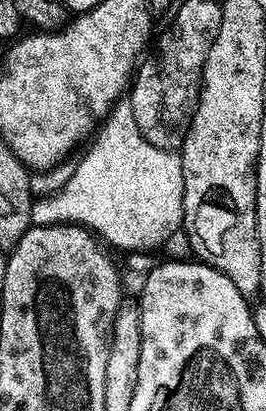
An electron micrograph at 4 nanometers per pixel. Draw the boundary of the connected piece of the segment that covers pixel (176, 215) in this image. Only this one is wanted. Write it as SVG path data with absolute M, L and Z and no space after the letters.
M121 98L114 104L107 115L104 117L98 132L92 139L93 144L90 146L87 154L80 160L79 164L74 168L73 174L66 180L61 190L57 194L39 197L31 206L31 222L36 227L47 227L59 223L73 223L89 229L92 233L98 234L104 241L119 247L125 248L124 251L142 251L151 252L153 248L163 245L175 232L182 229L184 214L184 170L182 157L176 152L163 151L153 146L152 143L145 141L143 135L134 121L133 108L130 99Z

